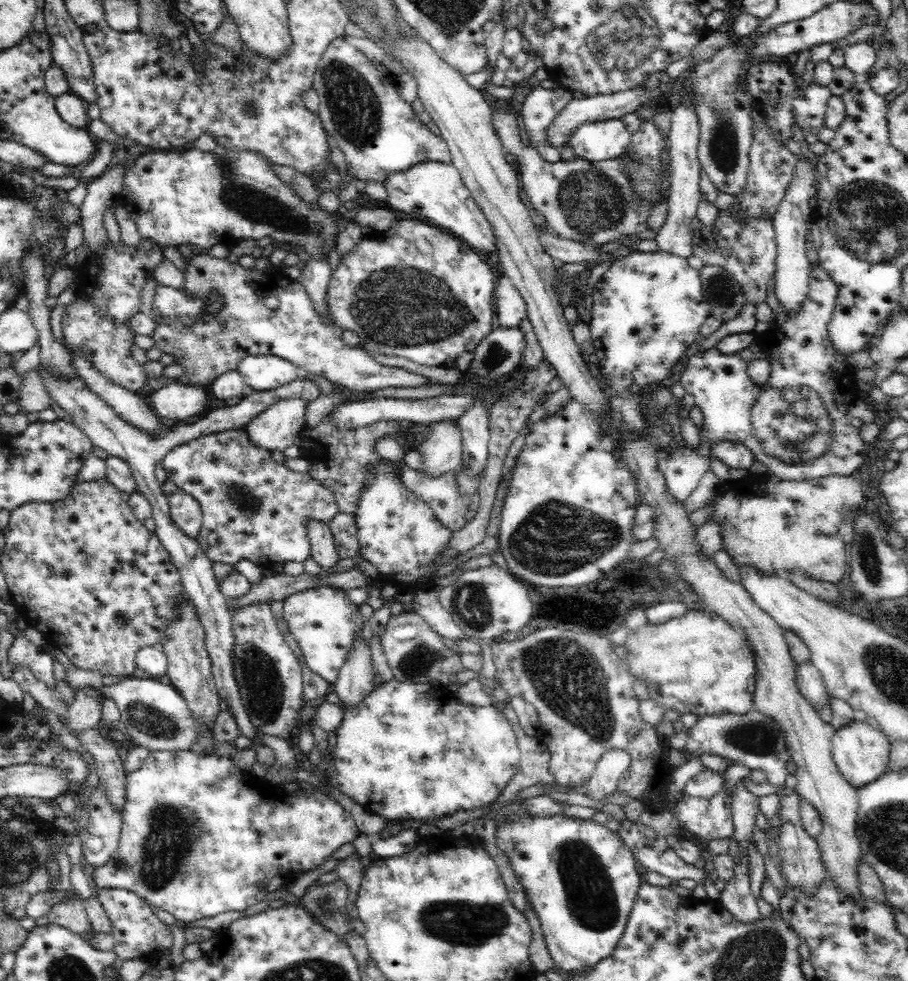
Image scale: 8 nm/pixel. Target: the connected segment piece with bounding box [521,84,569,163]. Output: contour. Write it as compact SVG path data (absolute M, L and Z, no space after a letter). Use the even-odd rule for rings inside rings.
M540 84L531 87L529 94L525 96L521 113L524 125L530 133L530 146L533 146L546 162L556 162L561 158L560 151L545 142L545 128L568 99L569 96L563 89L546 89Z

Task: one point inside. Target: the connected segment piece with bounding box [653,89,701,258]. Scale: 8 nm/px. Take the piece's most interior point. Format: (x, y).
(673, 237)

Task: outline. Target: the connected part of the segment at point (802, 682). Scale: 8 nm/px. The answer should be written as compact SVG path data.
M804 662L796 666L795 682L800 694L810 703L818 713L827 704L829 697L822 676L811 662Z

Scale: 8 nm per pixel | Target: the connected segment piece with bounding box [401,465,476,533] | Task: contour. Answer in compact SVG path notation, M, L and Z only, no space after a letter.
M402 466L402 482L416 496L424 499L434 509L446 528L458 533L476 510L472 498L458 494L454 480L455 471L446 472L440 478L428 478L421 471Z

